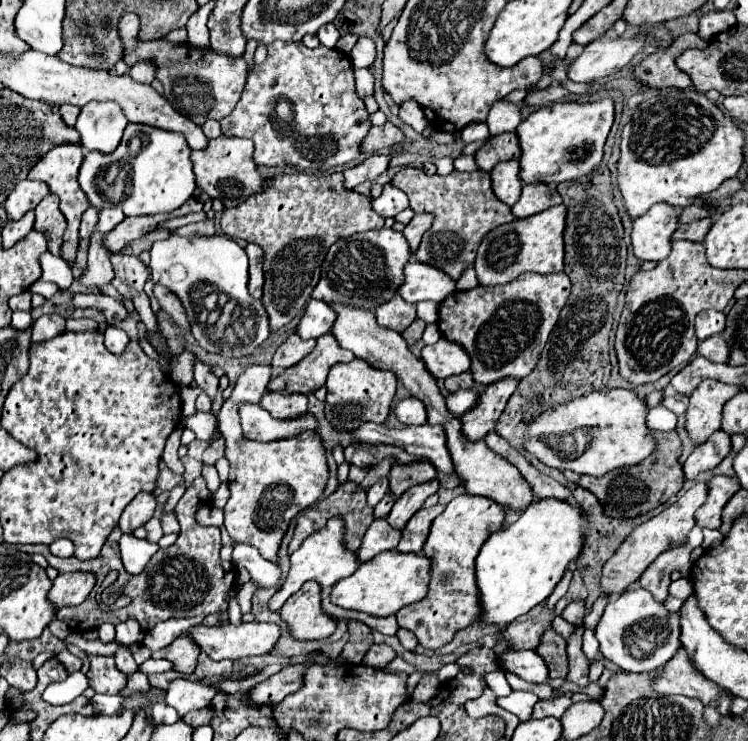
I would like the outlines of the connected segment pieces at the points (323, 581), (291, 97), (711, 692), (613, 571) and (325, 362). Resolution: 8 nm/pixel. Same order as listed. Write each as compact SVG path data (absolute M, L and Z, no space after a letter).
M333 517L333 519L327 521L327 525L321 531L313 533L311 537L307 537L301 543L301 547L295 553L291 553L291 569L289 569L289 575L287 575L283 587L271 597L269 609L279 611L285 605L285 601L293 593L297 593L301 589L301 585L305 581L311 581L313 579L321 587L329 587L329 585L335 585L339 579L353 575L359 565L361 565L361 561L357 561L357 553L355 551L349 553L349 549L345 549L345 521L341 521L341 517Z
M275 41L267 51L267 61L255 65L249 73L249 81L233 113L221 119L223 135L251 137L255 143L255 163L267 167L293 165L299 171L329 171L357 159L361 155L361 141L371 129L371 121L363 99L355 91L355 73L349 57L325 45L309 49L303 43L283 41Z
M681 647L673 659L657 669L657 675L651 679L651 689L663 695L679 693L687 697L697 697L705 705L713 699L719 699L719 711L723 715L731 713L731 697L725 695L719 685L713 685L713 681L701 677L701 673L693 669L693 661L689 661L685 647Z
M697 481L689 491L685 491L685 495L679 501L669 505L659 515L651 517L647 523L633 529L633 533L621 543L621 549L617 549L617 553L613 553L613 557L603 565L603 577L601 577L603 593L611 595L625 591L631 583L635 583L641 577L641 573L649 567L649 563L653 563L659 557L659 553L663 553L669 547L683 545L687 533L695 527L695 511L705 503L707 491L709 491L707 483Z
M325 333L325 337L317 339L317 349L297 365L285 369L279 377L271 379L269 389L279 393L311 393L325 385L325 377L335 363L347 363L351 359L355 359L355 355L341 349L333 333Z

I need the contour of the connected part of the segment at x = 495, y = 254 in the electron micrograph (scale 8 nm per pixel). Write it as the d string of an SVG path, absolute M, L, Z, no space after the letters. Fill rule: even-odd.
M565 205L549 207L533 217L515 219L511 223L491 229L479 243L475 257L475 271L481 285L503 285L513 281L525 271L557 273L563 271L563 231L565 231Z

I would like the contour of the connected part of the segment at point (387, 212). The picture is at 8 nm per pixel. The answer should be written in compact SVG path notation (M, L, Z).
M385 183L383 193L377 199L373 199L373 209L383 217L395 217L407 207L409 207L407 195L401 189L393 187L391 183Z

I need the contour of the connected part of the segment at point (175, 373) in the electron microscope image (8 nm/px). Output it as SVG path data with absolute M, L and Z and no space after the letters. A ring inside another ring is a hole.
M184 351L180 355L173 356L171 359L171 378L179 386L189 385L194 380L193 369L196 356L190 351Z

